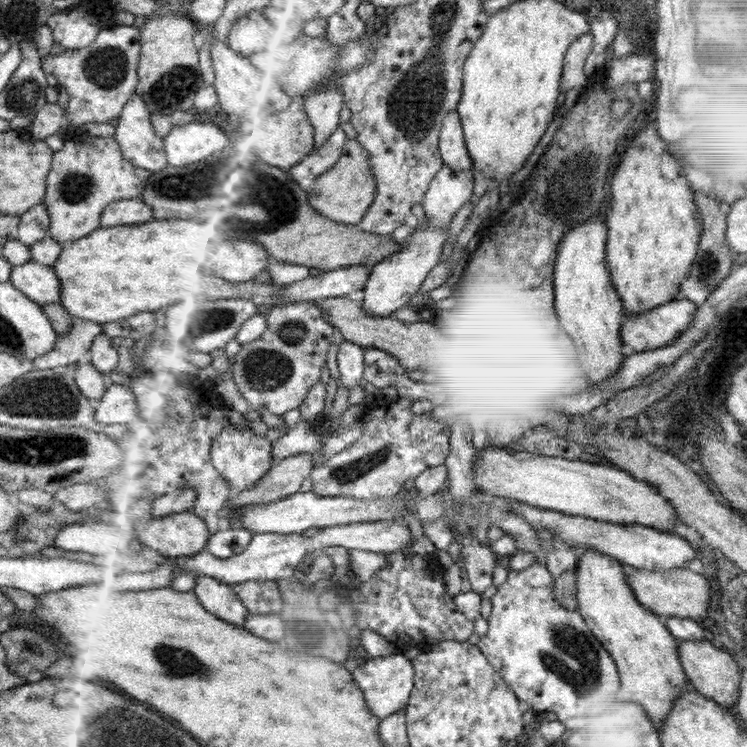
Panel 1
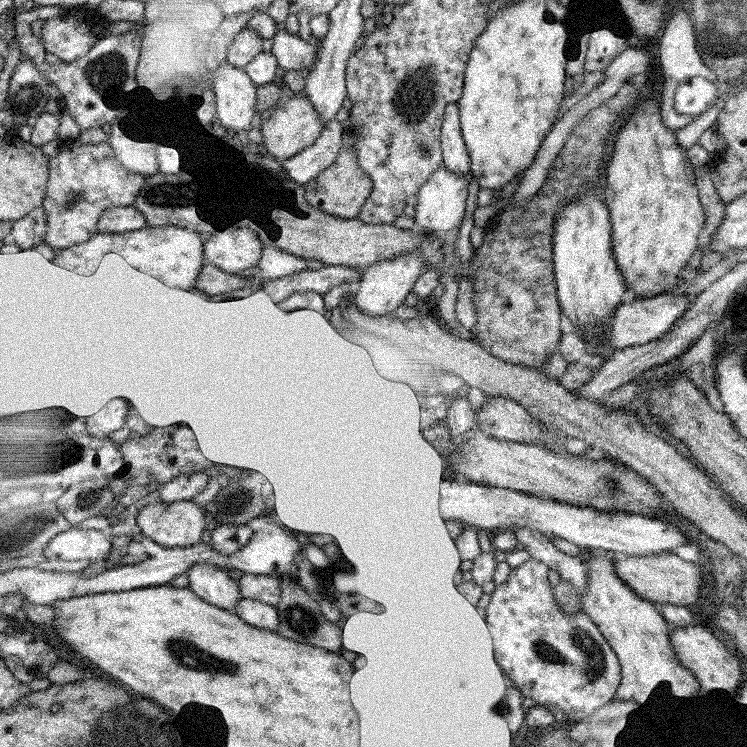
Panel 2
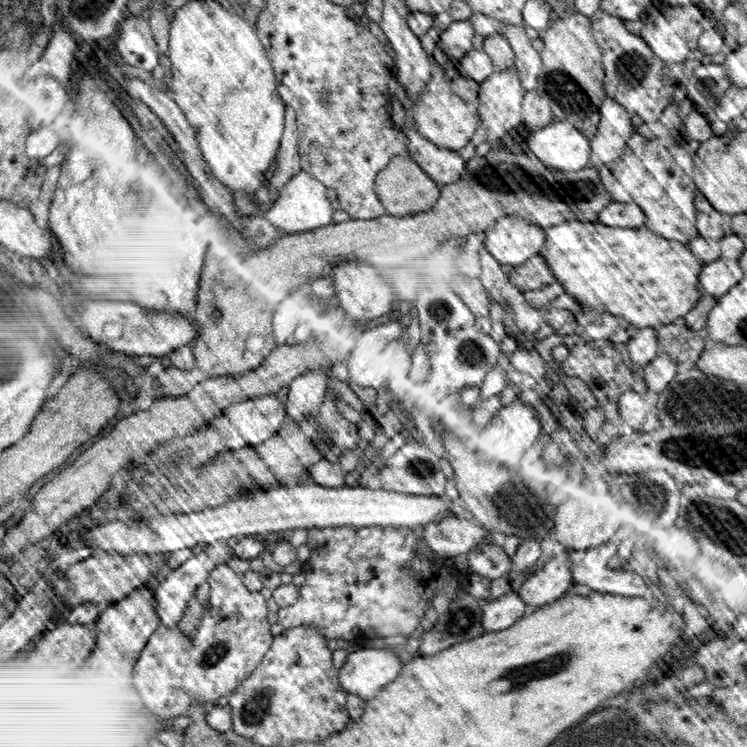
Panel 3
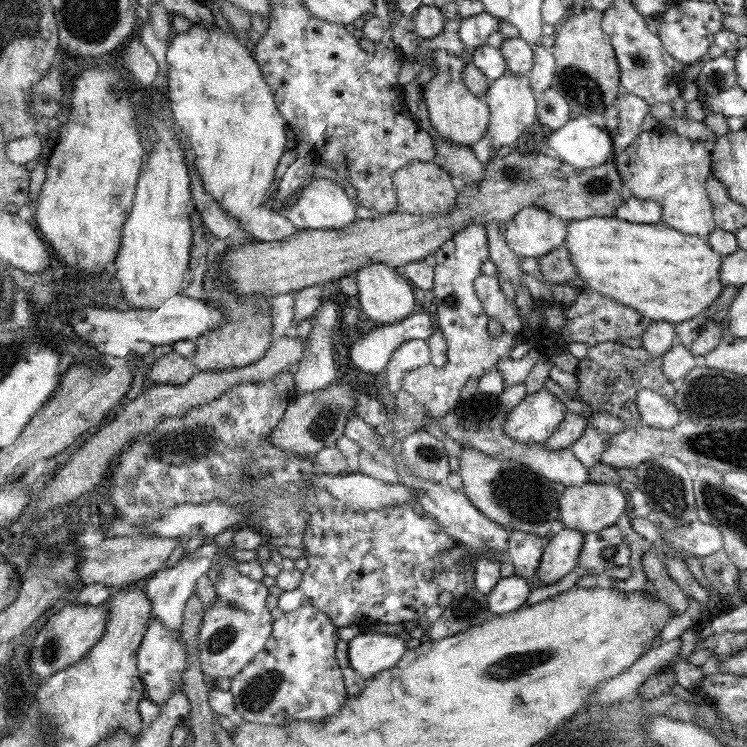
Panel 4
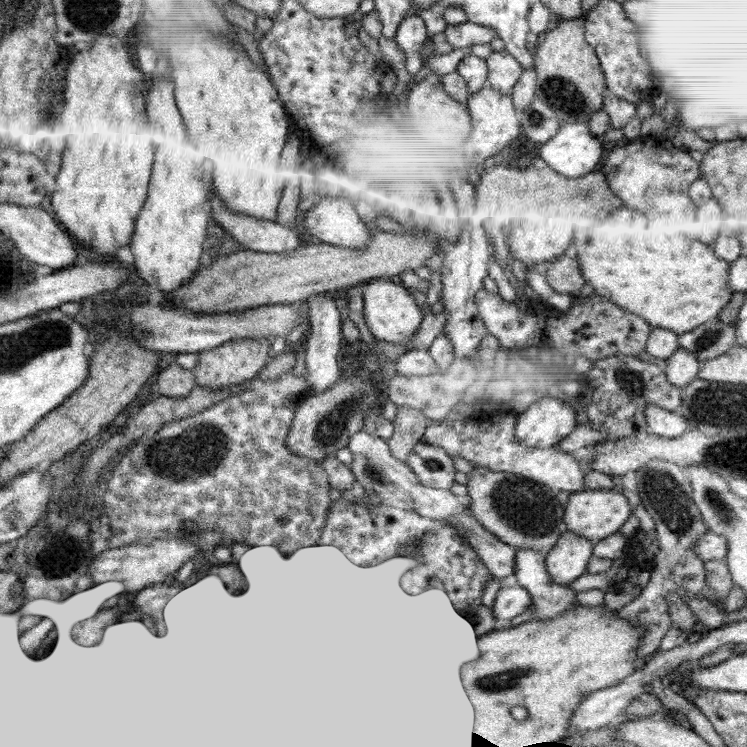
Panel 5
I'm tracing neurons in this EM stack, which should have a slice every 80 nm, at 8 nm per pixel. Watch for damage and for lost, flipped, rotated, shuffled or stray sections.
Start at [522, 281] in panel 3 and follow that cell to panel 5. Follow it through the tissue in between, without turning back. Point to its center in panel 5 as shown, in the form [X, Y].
[565, 276]

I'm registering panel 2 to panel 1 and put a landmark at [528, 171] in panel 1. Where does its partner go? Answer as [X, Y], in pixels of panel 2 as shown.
[530, 163]

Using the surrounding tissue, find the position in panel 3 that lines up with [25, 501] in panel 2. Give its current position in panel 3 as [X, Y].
[714, 497]

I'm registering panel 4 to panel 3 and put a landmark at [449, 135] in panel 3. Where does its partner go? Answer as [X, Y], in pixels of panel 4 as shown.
[464, 130]

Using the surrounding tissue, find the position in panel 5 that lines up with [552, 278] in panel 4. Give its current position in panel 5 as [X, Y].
[552, 288]

